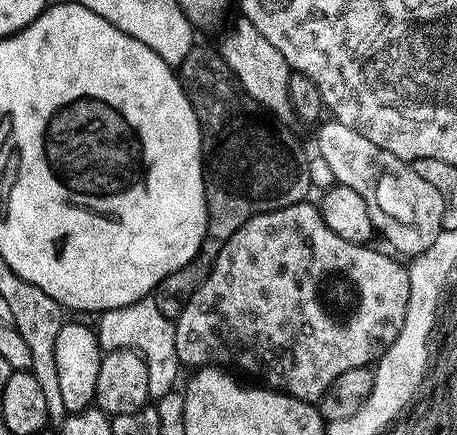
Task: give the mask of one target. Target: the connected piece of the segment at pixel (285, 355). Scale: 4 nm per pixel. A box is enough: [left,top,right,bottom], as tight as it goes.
[175,200,411,402]

